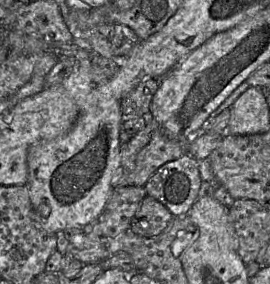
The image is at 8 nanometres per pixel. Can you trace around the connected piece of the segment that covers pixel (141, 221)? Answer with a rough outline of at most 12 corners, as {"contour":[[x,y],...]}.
{"contour":[[146,195],[129,230],[154,237],[173,217],[163,204]]}

